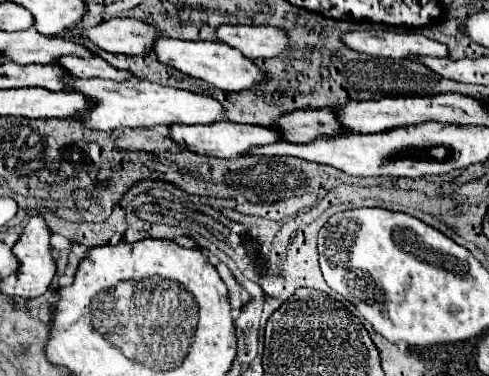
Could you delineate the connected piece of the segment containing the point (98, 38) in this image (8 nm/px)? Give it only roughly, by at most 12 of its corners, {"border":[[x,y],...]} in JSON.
{"border":[[112,18],[94,28],[74,26],[76,36],[106,52],[144,54],[152,32],[134,18]]}

